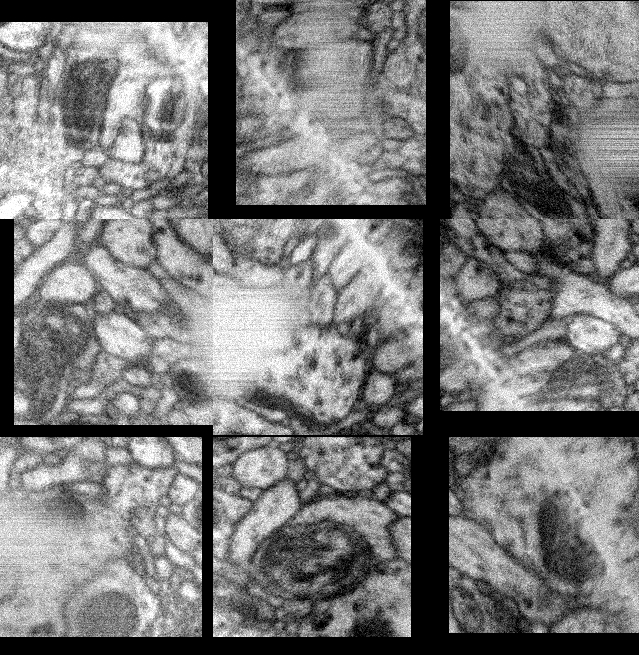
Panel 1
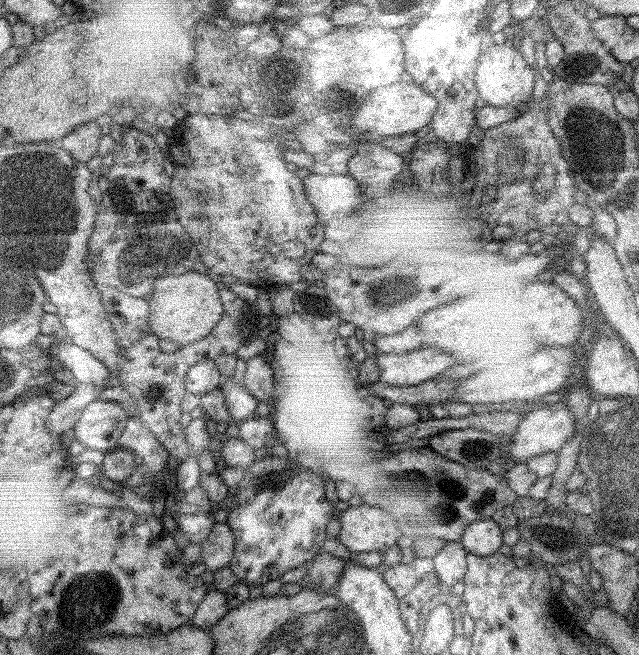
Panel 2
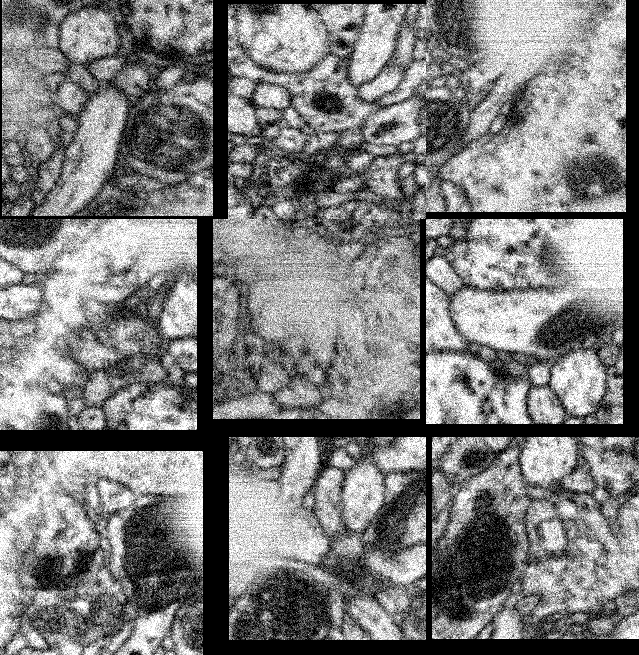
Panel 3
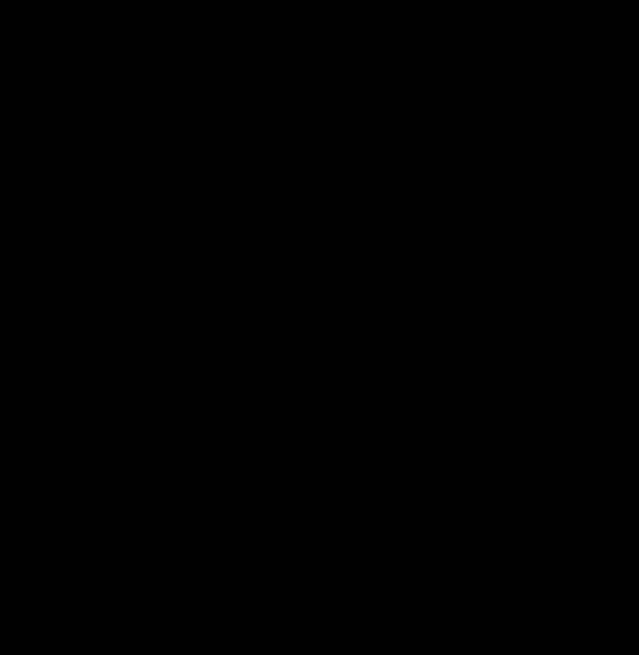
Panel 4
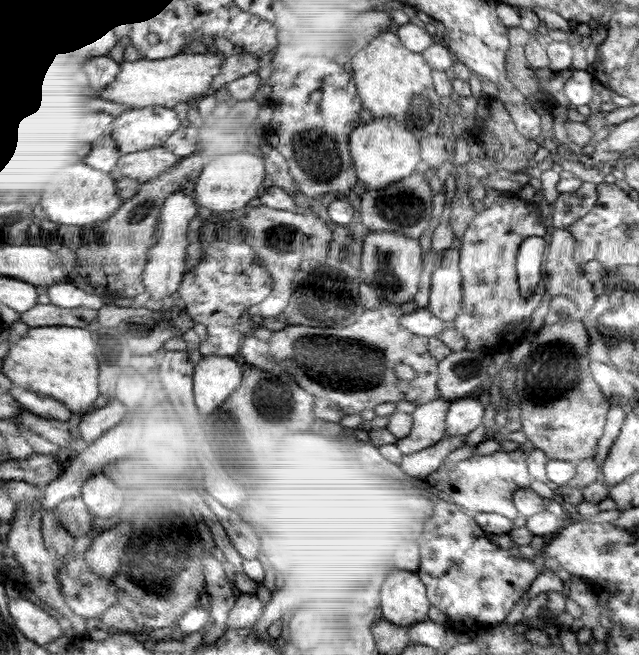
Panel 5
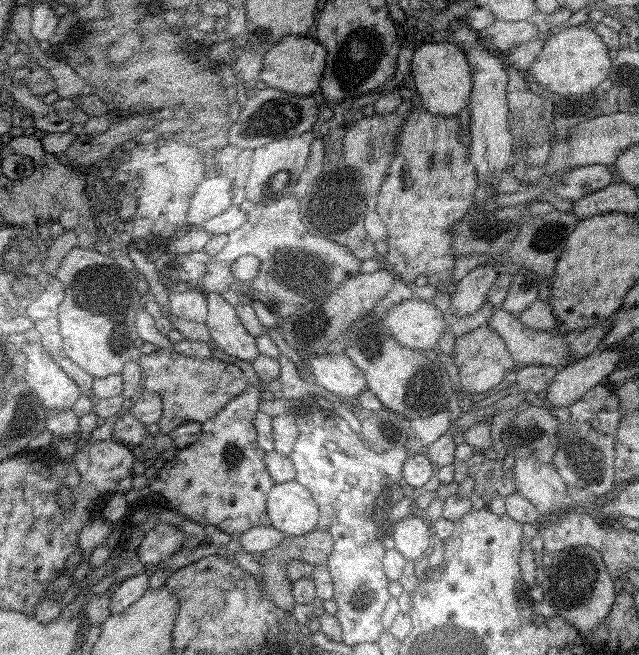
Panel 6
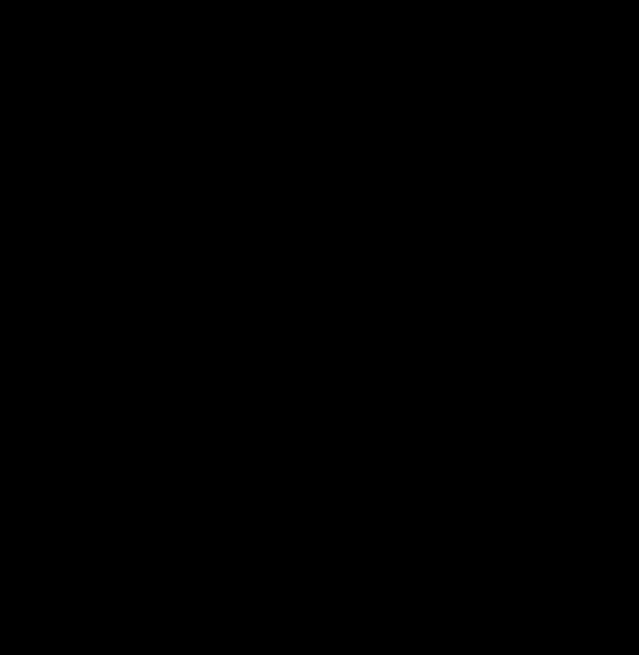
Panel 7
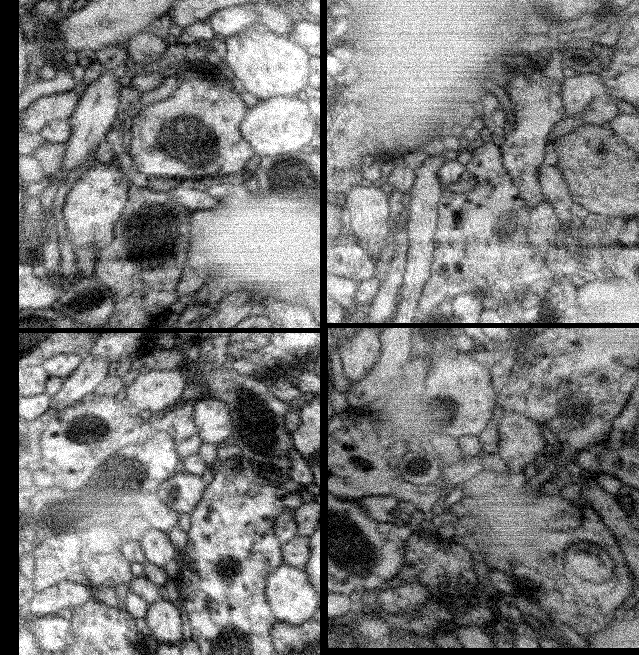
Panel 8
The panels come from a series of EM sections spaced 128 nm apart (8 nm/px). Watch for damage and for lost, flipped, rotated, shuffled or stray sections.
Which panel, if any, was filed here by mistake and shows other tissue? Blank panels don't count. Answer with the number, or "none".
none

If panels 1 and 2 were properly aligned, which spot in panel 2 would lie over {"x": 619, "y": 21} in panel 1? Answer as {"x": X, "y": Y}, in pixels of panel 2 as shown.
{"x": 47, "y": 68}

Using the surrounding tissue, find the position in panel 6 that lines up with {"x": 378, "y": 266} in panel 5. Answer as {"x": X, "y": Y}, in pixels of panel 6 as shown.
{"x": 296, "y": 163}

